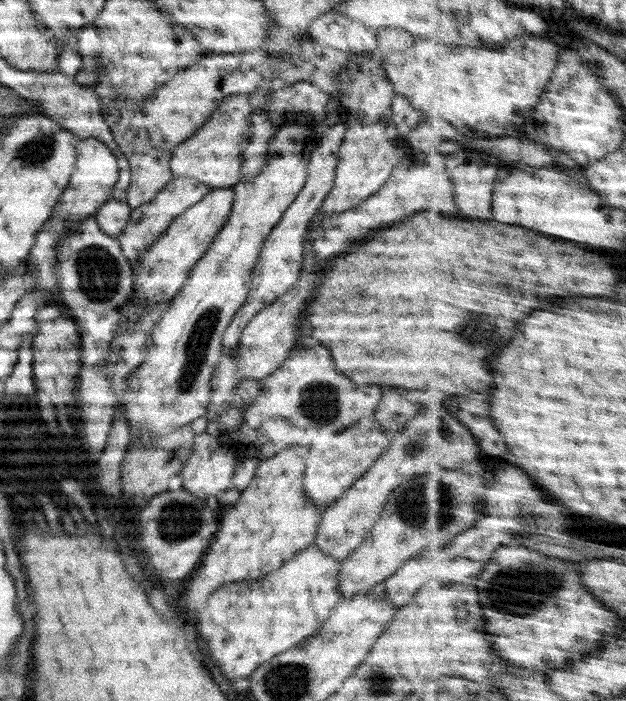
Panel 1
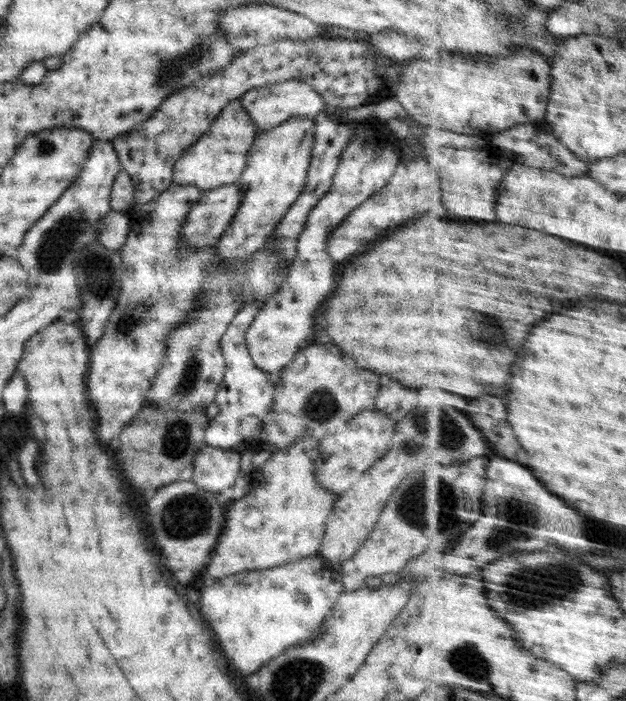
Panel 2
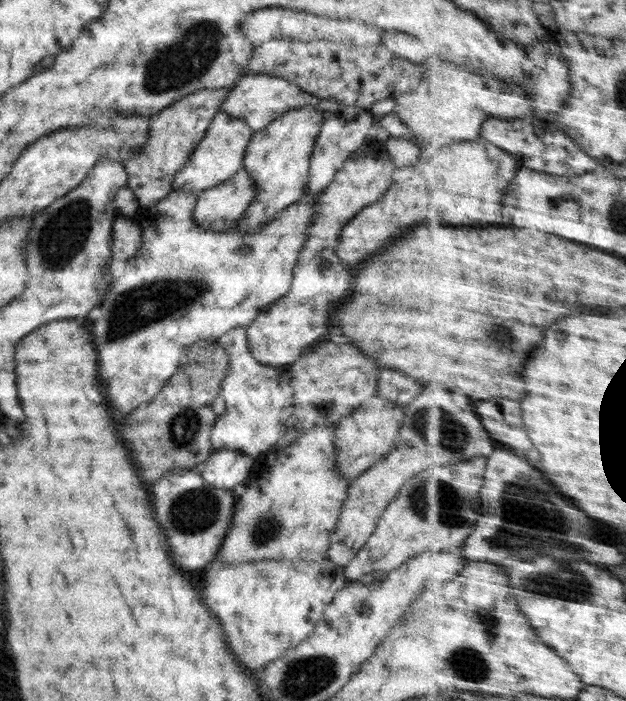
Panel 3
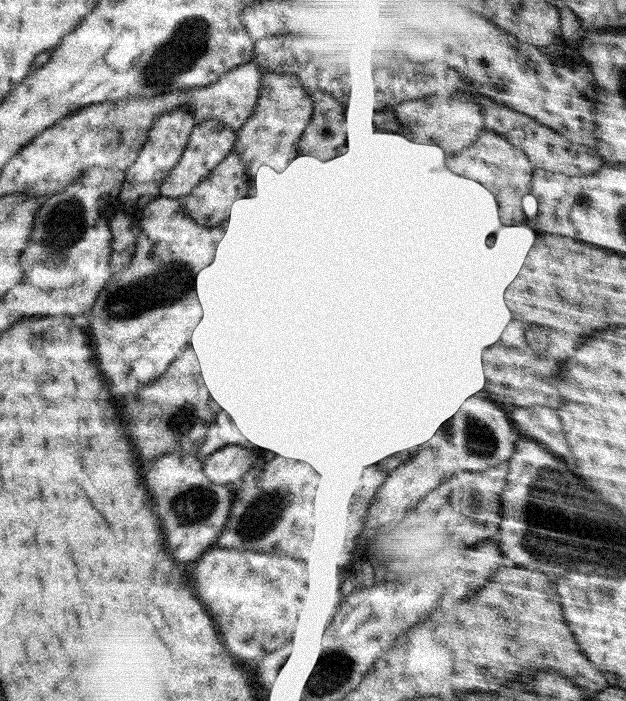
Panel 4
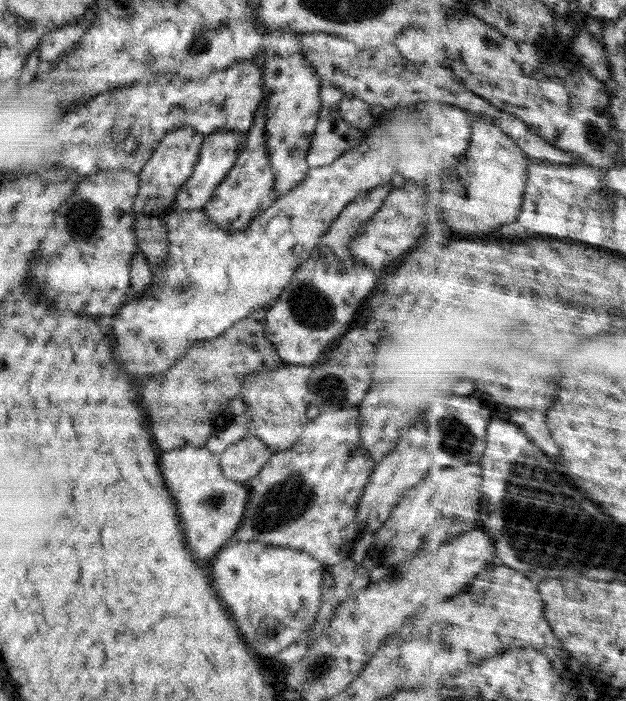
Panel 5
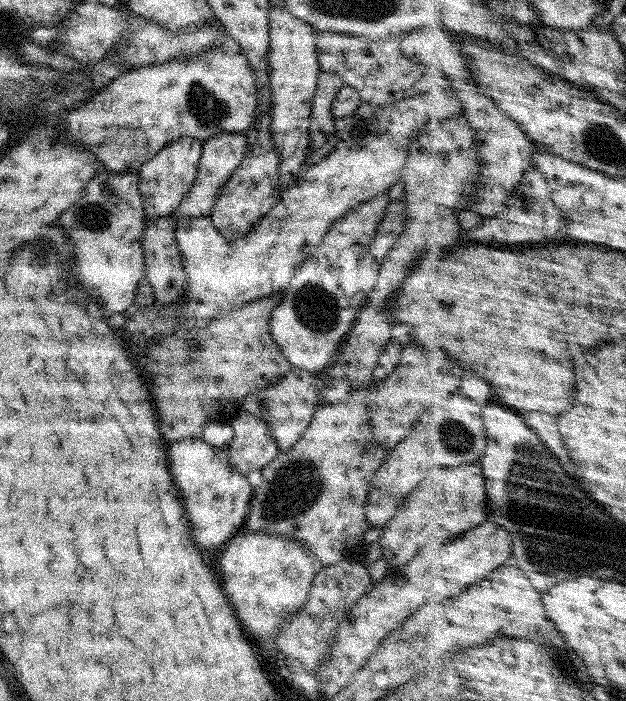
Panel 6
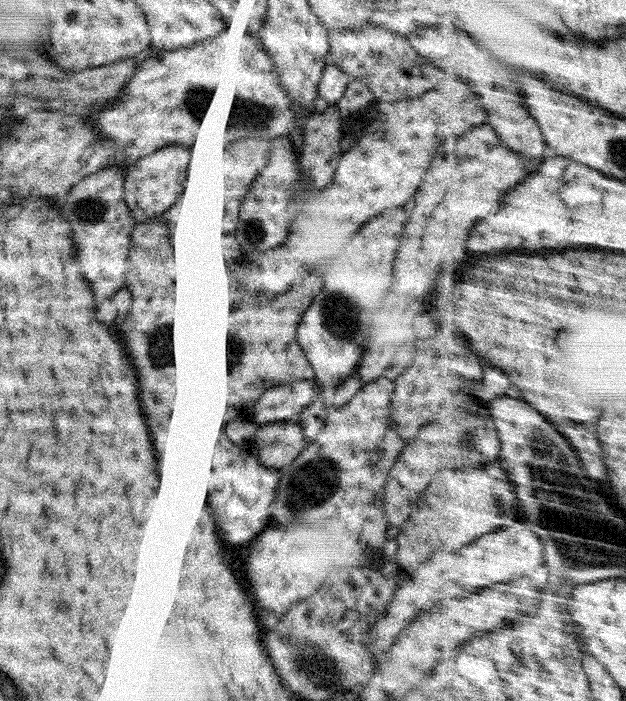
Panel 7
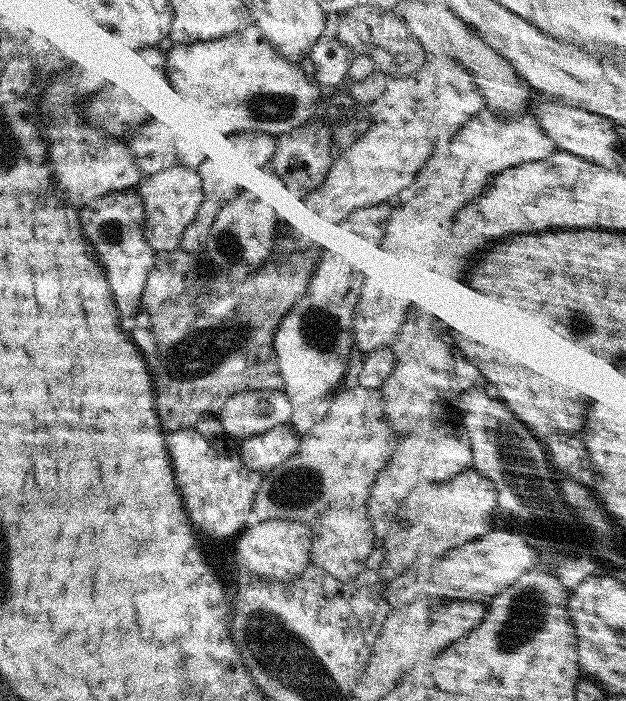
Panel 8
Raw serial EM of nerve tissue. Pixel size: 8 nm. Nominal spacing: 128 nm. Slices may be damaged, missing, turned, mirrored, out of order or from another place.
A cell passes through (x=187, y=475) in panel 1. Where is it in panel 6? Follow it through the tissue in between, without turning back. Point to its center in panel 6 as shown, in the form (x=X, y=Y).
(x=252, y=447)

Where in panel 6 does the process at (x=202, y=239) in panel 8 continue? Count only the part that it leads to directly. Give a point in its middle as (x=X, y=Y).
(x=220, y=156)

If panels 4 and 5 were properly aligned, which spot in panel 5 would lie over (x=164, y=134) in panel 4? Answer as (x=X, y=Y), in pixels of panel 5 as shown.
(x=175, y=136)

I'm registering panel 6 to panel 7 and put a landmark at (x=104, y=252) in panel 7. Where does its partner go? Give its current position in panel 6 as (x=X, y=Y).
(x=125, y=256)

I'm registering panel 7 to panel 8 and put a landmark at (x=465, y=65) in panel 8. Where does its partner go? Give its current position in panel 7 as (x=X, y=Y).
(x=478, y=77)

